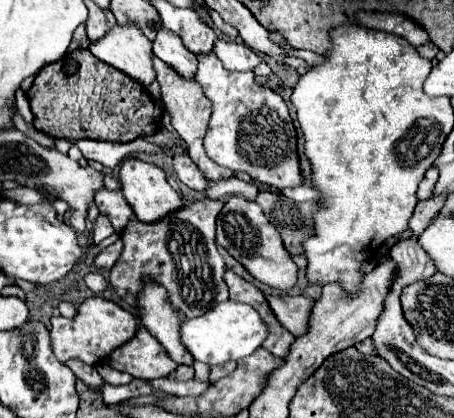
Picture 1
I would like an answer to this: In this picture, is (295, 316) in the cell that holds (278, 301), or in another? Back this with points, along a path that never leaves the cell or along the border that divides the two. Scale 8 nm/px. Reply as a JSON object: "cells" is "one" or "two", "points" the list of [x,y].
{"cells":"one","points":[[285,311]]}

